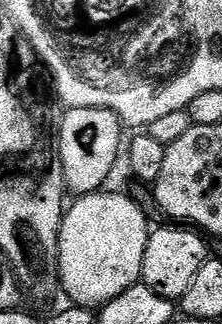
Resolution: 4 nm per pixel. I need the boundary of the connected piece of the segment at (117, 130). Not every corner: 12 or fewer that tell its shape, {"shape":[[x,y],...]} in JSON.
{"shape":[[67,109],[57,156],[71,195],[98,193],[125,126],[108,109]]}

